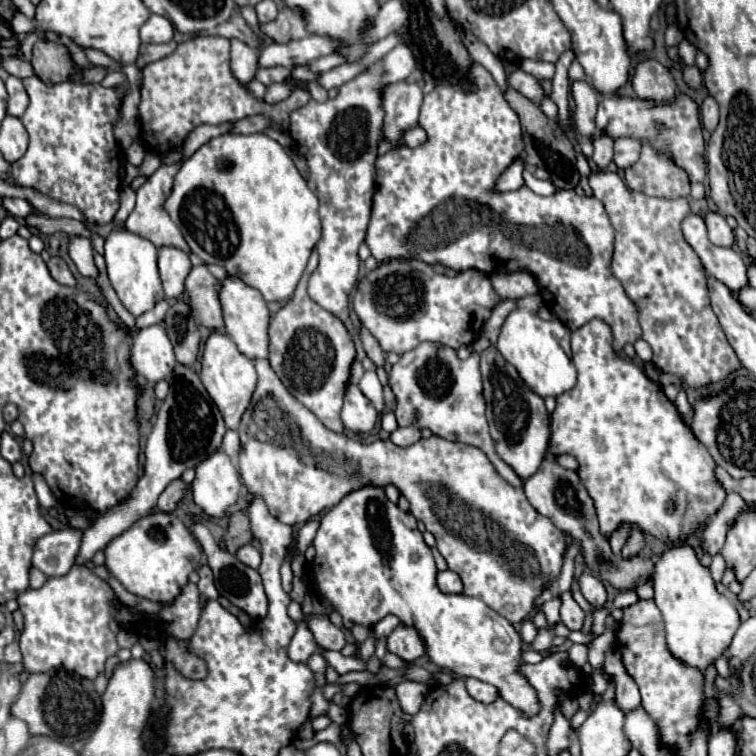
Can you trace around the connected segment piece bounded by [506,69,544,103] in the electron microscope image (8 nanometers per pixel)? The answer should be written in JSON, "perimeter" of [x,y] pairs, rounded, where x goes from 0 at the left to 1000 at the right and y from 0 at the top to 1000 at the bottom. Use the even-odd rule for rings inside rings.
{"perimeter":[[[683,91],[683,94],[672,97],[672,99],[669,99],[669,107],[672,107],[672,112],[675,112],[677,118],[683,118],[683,120],[685,120],[685,123],[690,123],[693,128],[704,131],[706,136],[712,136],[712,134],[720,128],[717,115],[712,112],[709,102],[704,102],[704,99],[693,97],[690,91]]]}

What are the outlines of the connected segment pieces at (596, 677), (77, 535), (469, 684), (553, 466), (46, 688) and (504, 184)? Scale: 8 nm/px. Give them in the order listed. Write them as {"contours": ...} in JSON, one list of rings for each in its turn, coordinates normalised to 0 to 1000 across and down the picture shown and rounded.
{"contours":[[[[783,890],[783,896],[780,896],[780,911],[783,911],[783,917],[796,919],[802,914],[802,909],[804,909],[804,901],[794,890]]],[[[79,700],[53,710],[45,721],[42,747],[50,750],[63,763],[82,763],[98,747],[101,731],[106,726],[108,700]]],[[[624,896],[616,898],[616,911],[630,927],[638,927],[638,930],[648,930],[648,927],[653,927],[659,922],[659,911],[653,906],[624,898]]],[[[722,604],[717,610],[714,620],[701,634],[696,634],[693,652],[714,681],[722,681],[743,705],[749,705],[757,716],[762,716],[767,721],[778,755],[786,763],[796,766],[799,774],[807,774],[815,782],[839,782],[844,774],[852,774],[862,766],[865,742],[860,737],[839,734],[833,739],[825,739],[823,734],[810,731],[804,710],[796,708],[796,702],[791,702],[791,681],[786,676],[786,663],[780,660],[772,639],[762,623],[741,618],[733,610],[733,604]]],[[[71,885],[63,890],[42,890],[37,896],[34,906],[29,906],[29,914],[26,914],[21,930],[16,933],[16,946],[34,954],[42,972],[61,972],[61,975],[95,985],[98,980],[116,978],[124,970],[124,964],[130,962],[130,951],[135,948],[135,925],[119,898],[108,898],[98,890],[90,890],[87,885]]],[[[683,210],[683,213],[664,229],[664,234],[661,234],[659,242],[656,242],[656,250],[659,250],[659,253],[680,253],[680,250],[688,250],[688,247],[693,245],[690,229],[693,229],[693,210]]]]}

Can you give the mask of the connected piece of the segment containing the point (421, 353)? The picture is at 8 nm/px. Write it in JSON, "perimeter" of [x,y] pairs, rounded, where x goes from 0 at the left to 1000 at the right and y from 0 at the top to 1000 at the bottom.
{"perimeter":[[[558,454],[548,464],[540,464],[519,483],[513,496],[513,509],[524,525],[524,557],[526,562],[548,562],[553,567],[563,565],[574,575],[593,583],[608,583],[614,589],[632,591],[643,599],[661,631],[675,642],[688,644],[685,628],[669,618],[669,612],[656,602],[653,583],[648,581],[646,557],[640,549],[643,530],[638,522],[638,499],[635,499],[635,470],[624,467],[616,478],[603,472],[603,464],[582,454]]]}

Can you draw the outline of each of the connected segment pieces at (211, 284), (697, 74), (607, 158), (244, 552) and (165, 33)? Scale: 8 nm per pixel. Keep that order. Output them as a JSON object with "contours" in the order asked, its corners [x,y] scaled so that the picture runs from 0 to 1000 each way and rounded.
{"contours":[[[[272,351],[254,353],[251,364],[243,372],[243,380],[251,393],[251,406],[259,414],[265,430],[294,438],[296,425],[294,425],[294,409],[288,398],[288,382],[291,372],[275,358]]],[[[921,86],[905,89],[905,107],[907,107],[913,115],[923,118],[923,115],[929,112],[929,94],[926,94]]],[[[794,173],[794,176],[783,184],[783,189],[786,189],[786,205],[783,205],[786,216],[788,216],[794,224],[802,224],[802,221],[807,218],[807,213],[810,213],[810,205],[812,205],[812,200],[810,200],[812,184],[807,184],[807,179],[796,179],[796,173]]],[[[320,721],[320,724],[312,729],[312,737],[315,737],[323,747],[328,747],[328,750],[333,750],[333,753],[341,753],[341,750],[344,750],[344,742],[347,742],[344,729],[341,729],[339,724],[333,724],[333,721]]],[[[198,20],[198,25],[185,36],[188,57],[222,57],[230,46],[228,30],[214,20]]]]}

